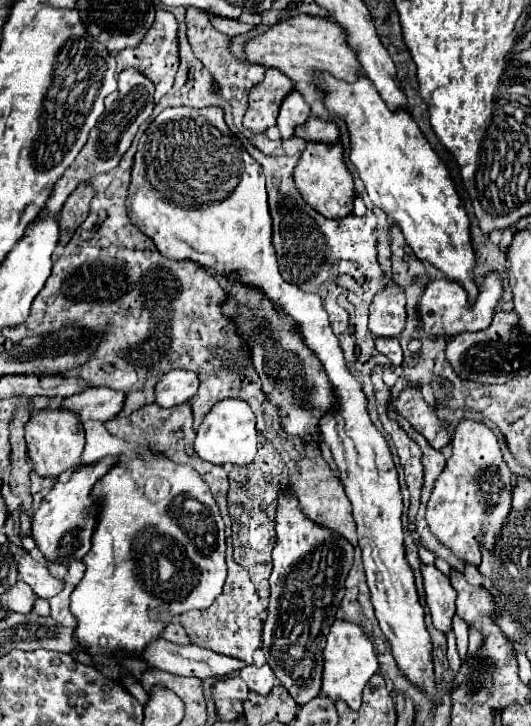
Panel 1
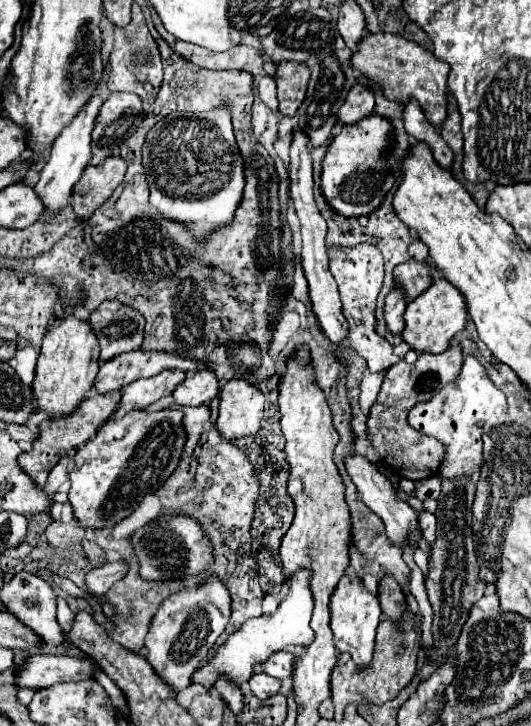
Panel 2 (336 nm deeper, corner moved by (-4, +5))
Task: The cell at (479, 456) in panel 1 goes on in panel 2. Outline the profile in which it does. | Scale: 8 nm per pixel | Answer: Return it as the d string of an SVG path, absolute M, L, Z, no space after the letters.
M466 355L462 373L452 385L444 387L430 401L412 407L408 421L414 429L436 437L444 443L446 455L442 459L442 479L454 479L458 475L472 475L482 465L482 435L490 433L492 427L506 421L508 405L504 393L488 379L482 363L474 355Z

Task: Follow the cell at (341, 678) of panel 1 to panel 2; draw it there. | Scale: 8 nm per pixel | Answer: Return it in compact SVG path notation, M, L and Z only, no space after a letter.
M346 573L340 577L332 597L330 597L330 629L334 631L334 645L338 653L350 653L358 667L366 667L374 655L376 627L380 623L380 605L376 595L372 595L362 579L350 579Z

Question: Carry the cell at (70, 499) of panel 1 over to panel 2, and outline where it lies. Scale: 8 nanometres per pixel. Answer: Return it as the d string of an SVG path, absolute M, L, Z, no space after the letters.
M134 409L128 411L120 419L108 419L94 439L86 441L82 447L78 447L74 459L76 467L70 473L70 491L68 501L72 503L74 517L86 525L86 527L112 527L134 513L136 507L142 503L144 495L150 495L158 491L158 487L174 473L178 467L182 449L186 445L186 431L182 429L182 411L180 409L162 409L162 411L144 411Z

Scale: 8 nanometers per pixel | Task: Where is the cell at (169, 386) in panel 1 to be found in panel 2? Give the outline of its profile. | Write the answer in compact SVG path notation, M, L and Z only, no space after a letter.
M206 369L186 377L172 395L178 405L206 405L218 395L218 389L216 375Z

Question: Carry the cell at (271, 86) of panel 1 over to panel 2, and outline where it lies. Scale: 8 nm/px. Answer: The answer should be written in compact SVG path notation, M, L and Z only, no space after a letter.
M282 61L276 71L278 85L278 109L282 115L294 117L304 101L306 87L310 79L310 69L298 61Z

